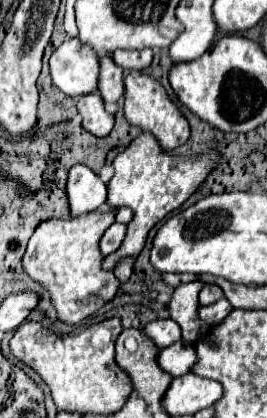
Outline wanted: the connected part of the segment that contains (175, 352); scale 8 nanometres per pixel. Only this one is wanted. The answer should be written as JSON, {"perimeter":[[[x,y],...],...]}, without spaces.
{"perimeter":[[[181,340],[177,344],[161,348],[159,356],[157,356],[157,364],[171,376],[183,376],[183,374],[191,372],[195,362],[197,362],[195,346],[185,344]]]}

